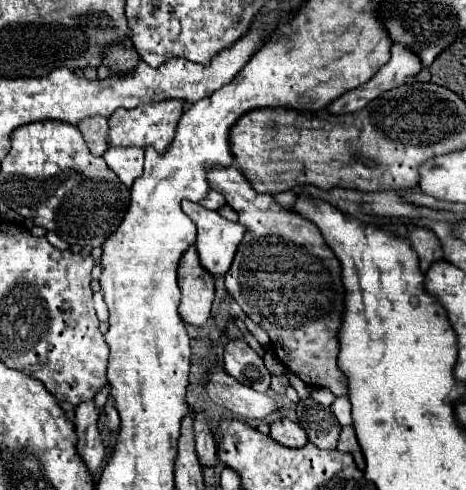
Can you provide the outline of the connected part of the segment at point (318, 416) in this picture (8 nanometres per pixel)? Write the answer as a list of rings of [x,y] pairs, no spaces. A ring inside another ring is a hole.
[[[305,399],[297,403],[299,425],[307,431],[309,441],[321,449],[335,449],[341,425],[331,413],[329,407],[315,403],[313,399]]]

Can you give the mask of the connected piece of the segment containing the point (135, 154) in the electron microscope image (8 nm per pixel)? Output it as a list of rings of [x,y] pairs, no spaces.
[[[109,147],[103,159],[127,187],[131,187],[133,181],[143,171],[143,149],[141,147]]]

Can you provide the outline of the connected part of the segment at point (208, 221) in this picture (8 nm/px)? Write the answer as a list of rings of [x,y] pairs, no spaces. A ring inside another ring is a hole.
[[[181,201],[183,211],[197,225],[197,251],[201,265],[213,275],[223,275],[235,257],[235,251],[245,235],[245,227],[241,223],[233,223],[219,215],[219,211],[205,209],[199,203]]]

